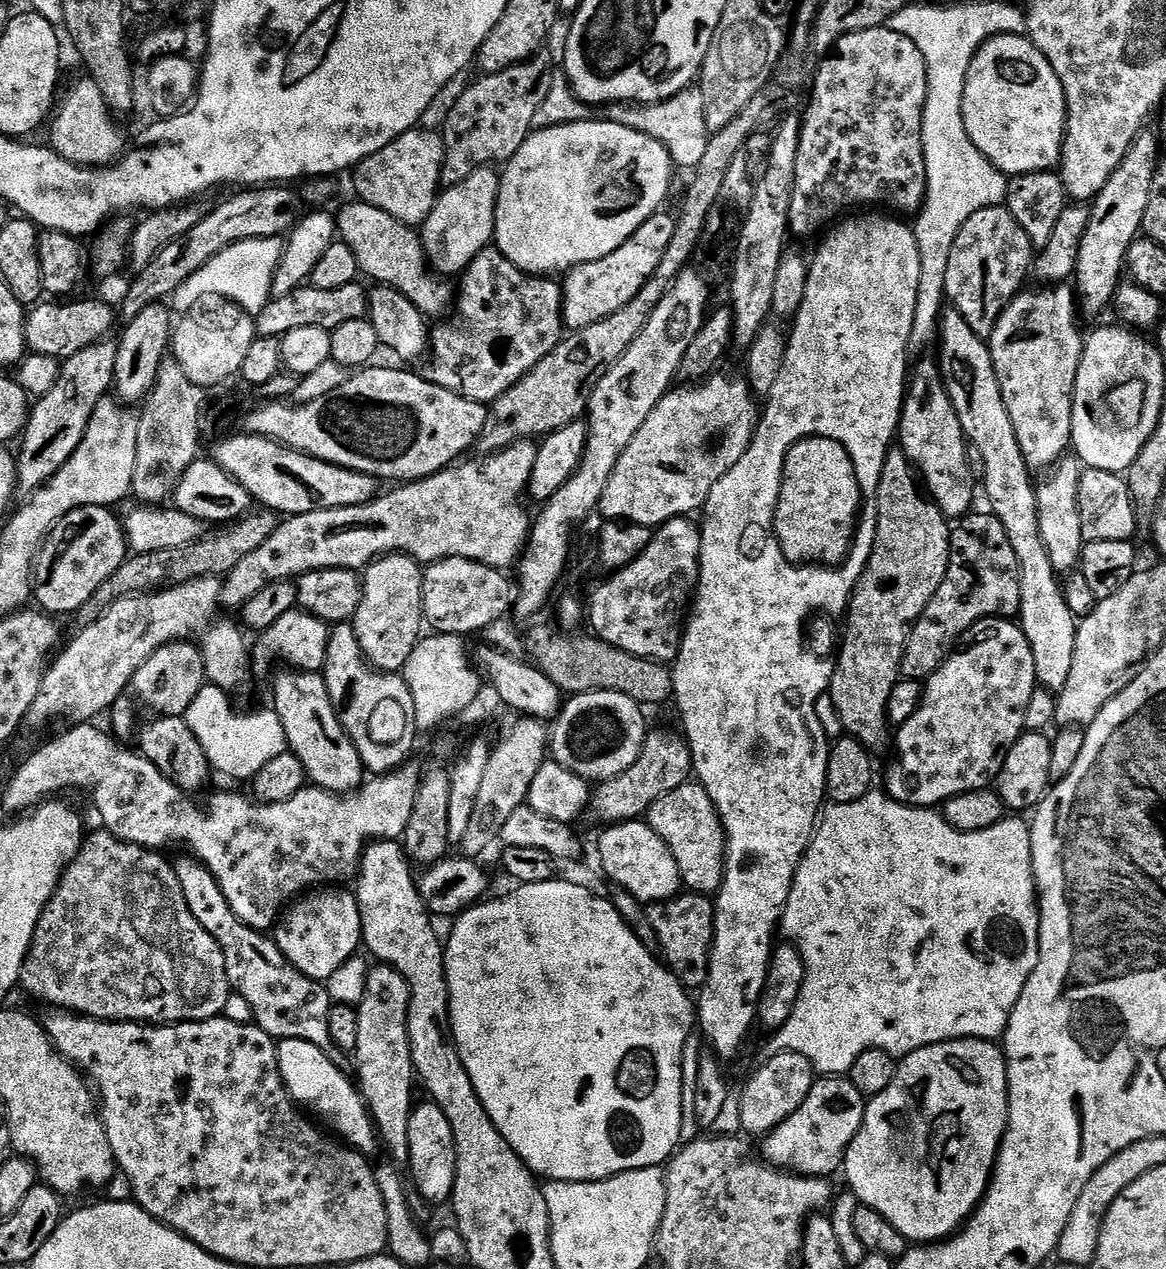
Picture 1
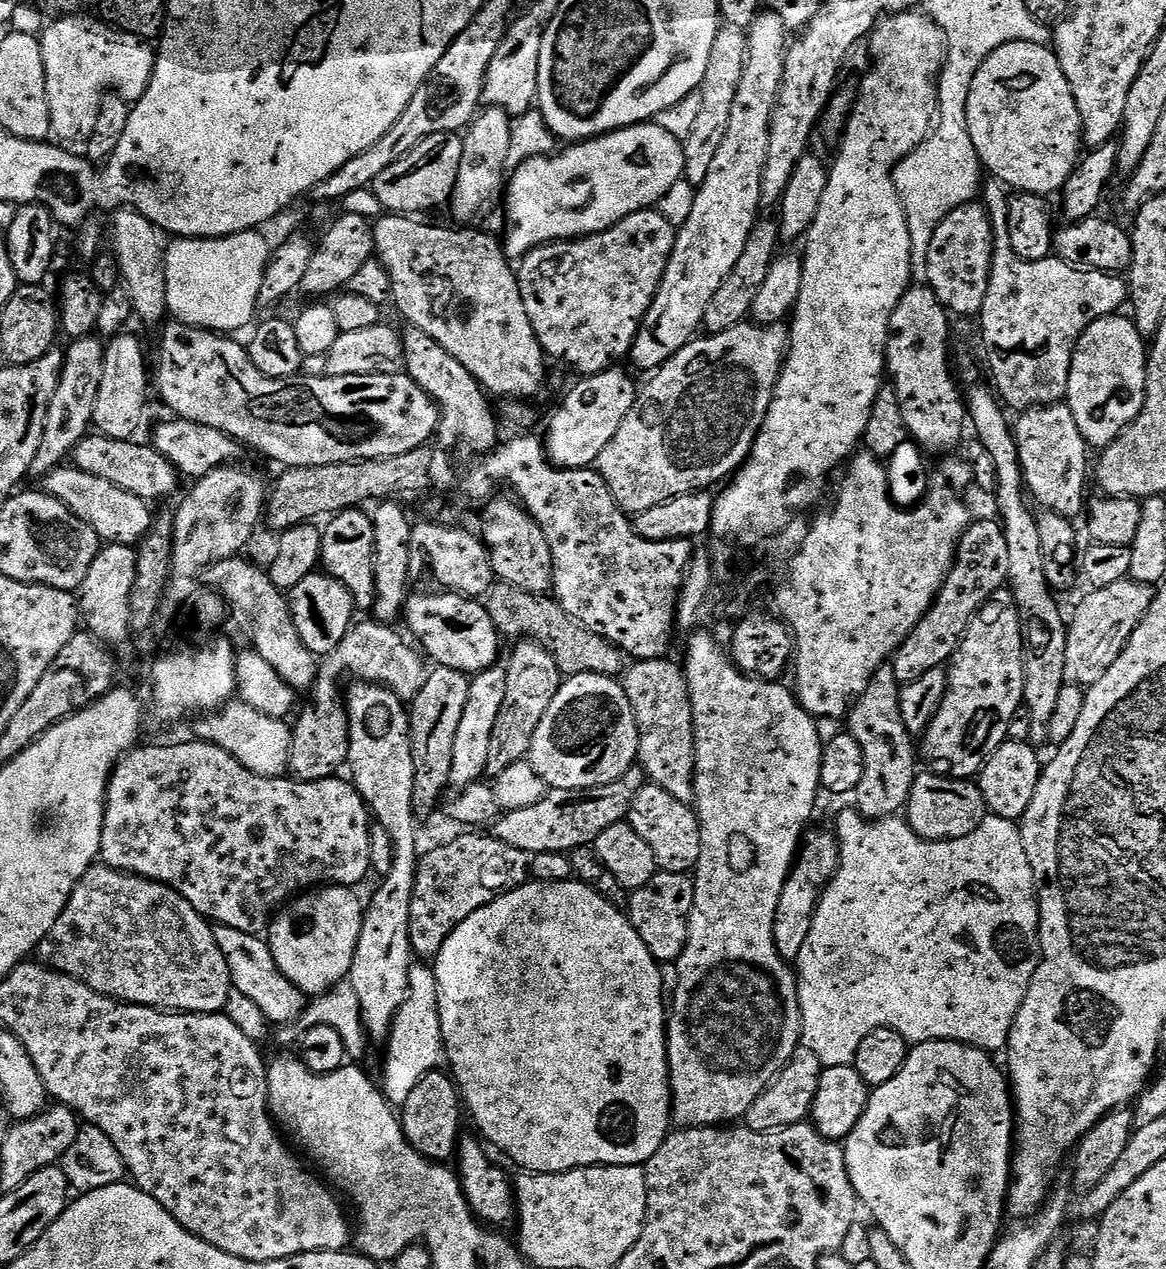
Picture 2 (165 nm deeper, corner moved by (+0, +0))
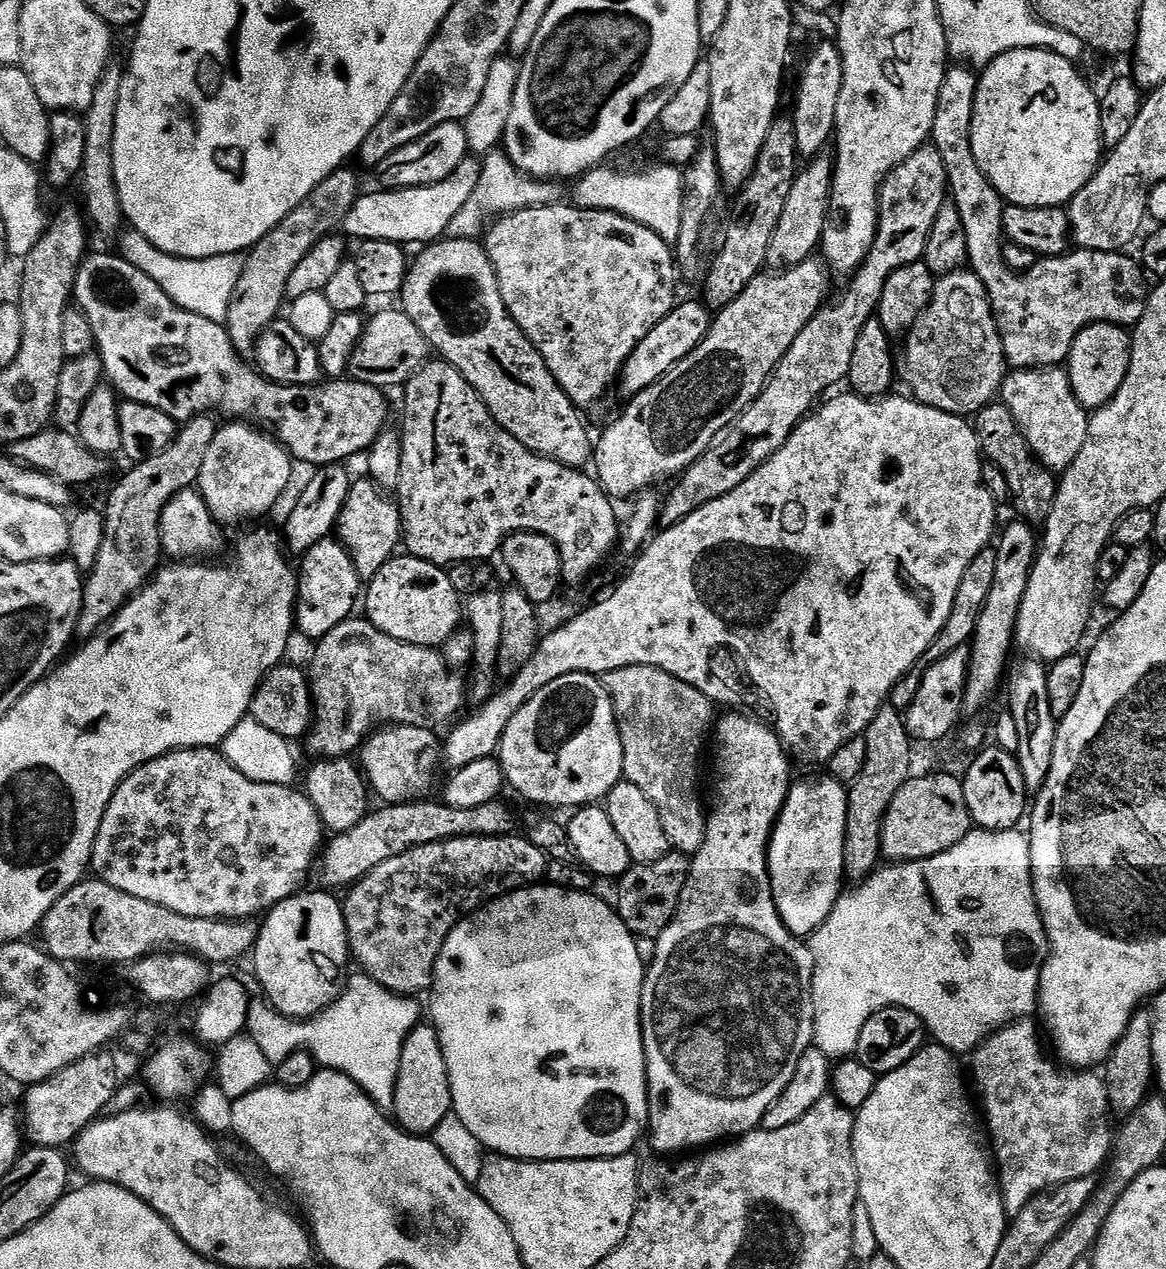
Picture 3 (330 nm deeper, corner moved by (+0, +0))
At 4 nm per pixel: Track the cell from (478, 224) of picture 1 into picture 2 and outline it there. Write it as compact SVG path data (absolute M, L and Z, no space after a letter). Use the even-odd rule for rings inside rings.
M487 107L468 125L463 133L464 149L462 150L462 166L458 170L458 182L452 191L450 209L457 225L472 226L476 219L495 202L501 199L506 188L506 172L504 167L510 164L510 142L512 118L503 107Z

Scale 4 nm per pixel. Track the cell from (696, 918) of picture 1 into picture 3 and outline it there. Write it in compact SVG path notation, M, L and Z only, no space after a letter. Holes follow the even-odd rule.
M669 851L667 856L658 858L649 864L633 863L625 876L619 877L614 907L622 922L637 937L655 938L674 918L680 905L682 890L688 881L690 860L685 853Z

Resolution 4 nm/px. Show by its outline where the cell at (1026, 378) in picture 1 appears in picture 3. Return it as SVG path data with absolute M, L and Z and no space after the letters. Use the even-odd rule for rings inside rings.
M954 64L945 72L930 140L938 154L942 154L950 200L956 205L966 234L967 263L988 295L1002 338L1005 361L1013 369L1060 366L1067 361L1074 338L1086 325L1135 326L1140 321L1146 303L1146 276L1141 265L1124 256L1128 254L1123 251L1069 250L1063 256L1037 259L1036 264L1025 272L1008 268L1001 245L992 244L994 214L1003 212L1006 204L986 174L982 174L970 146L973 104L979 84L977 73L971 70L974 71L967 65Z

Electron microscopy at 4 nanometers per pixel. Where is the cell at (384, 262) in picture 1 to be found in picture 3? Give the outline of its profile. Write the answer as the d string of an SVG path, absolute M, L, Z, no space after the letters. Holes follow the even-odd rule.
M441 238L435 242L429 243L427 246L421 247L420 252L411 261L408 269L408 276L404 280L404 290L400 293L398 300L409 318L414 322L414 326L418 326L418 330L422 330L422 334L428 340L429 349L433 353L436 352L443 363L449 364L450 367L456 368L462 374L462 378L466 378L466 382L470 382L470 386L480 395L482 402L490 410L490 414L498 422L498 426L502 426L502 430L506 430L514 438L518 438L518 442L522 442L522 446L526 446L531 452L536 452L539 456L549 456L551 460L556 460L560 464L564 464L567 468L585 467L584 463L591 461L594 456L594 440L588 437L588 428L584 425L584 420L580 417L581 409L572 403L560 387L556 385L556 379L550 374L550 370L546 366L546 362L542 358L542 354L538 354L535 344L530 342L528 335L519 328L514 322L514 318L506 310L506 306L502 302L502 294L498 286L498 278L494 266L490 262L488 252L481 243L475 239L456 240Z

